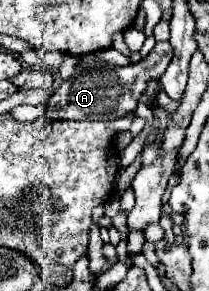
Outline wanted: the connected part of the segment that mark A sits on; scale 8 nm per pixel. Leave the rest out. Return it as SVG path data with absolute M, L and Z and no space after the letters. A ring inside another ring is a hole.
M157 42L147 58L121 68L97 62L95 54L81 56L81 66L75 68L75 74L65 80L61 88L49 98L45 116L51 120L105 120L105 116L125 116L125 112L133 112L137 108L147 82L151 78L159 78L171 58L173 48L169 42Z

